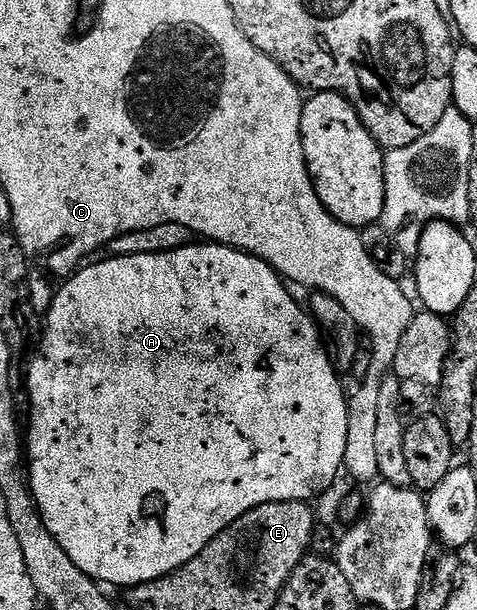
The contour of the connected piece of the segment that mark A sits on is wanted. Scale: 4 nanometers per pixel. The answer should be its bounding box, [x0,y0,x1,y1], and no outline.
[27,240,349,588]

